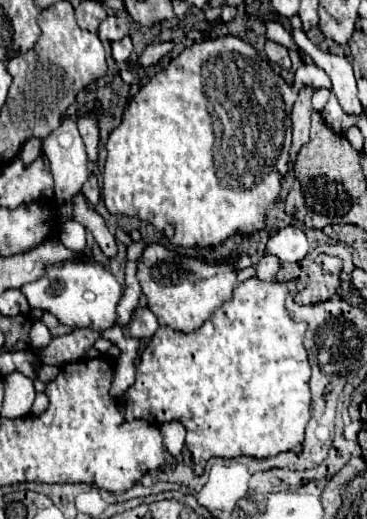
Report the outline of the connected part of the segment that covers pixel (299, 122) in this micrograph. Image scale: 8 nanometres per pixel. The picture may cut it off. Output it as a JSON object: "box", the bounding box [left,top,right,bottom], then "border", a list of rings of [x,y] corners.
{"box":[291,87,313,163],"border":[[[303,87],[299,91],[299,97],[295,101],[293,107],[293,145],[291,145],[291,163],[295,161],[299,149],[303,147],[303,143],[309,137],[309,123],[311,123],[311,97],[313,97],[313,89],[311,87]]]}

